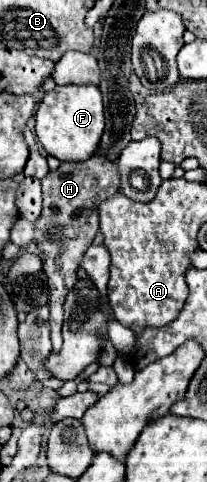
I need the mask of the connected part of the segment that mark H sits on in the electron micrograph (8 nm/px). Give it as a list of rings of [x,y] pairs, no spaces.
[[[94,153],[88,161],[62,163],[56,171],[50,171],[42,179],[42,215],[34,221],[34,241],[44,261],[44,273],[50,287],[50,333],[52,345],[58,351],[62,347],[62,323],[64,323],[64,301],[78,283],[78,269],[86,249],[92,245],[98,233],[98,205],[112,197],[120,189],[120,175],[116,163]]]

